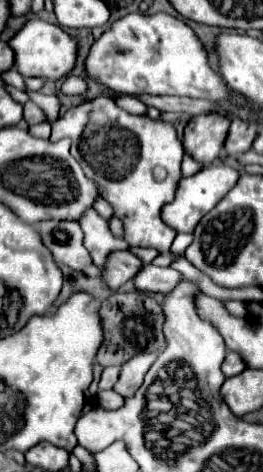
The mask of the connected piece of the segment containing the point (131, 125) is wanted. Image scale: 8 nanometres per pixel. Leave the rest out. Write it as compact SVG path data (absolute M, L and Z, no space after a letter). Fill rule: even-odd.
M89 100L89 102L81 102L79 106L73 106L73 108L69 108L63 116L59 116L55 122L51 122L51 140L53 142L57 142L57 140L61 140L61 138L71 138L71 156L81 164L81 168L83 168L83 172L89 176L89 178L95 178L95 182L101 186L101 192L103 192L103 198L113 206L113 210L115 210L115 216L117 218L121 218L123 220L123 224L125 224L125 240L131 244L131 246L153 246L153 248L157 248L159 252L169 252L169 248L171 248L171 244L173 244L173 240L175 240L175 236L177 236L177 232L175 232L175 228L171 228L171 226L167 226L163 220L161 220L161 208L165 206L165 204L169 204L173 198L175 198L175 190L177 190L177 184L179 184L179 178L181 178L181 158L183 158L183 144L179 142L179 138L177 138L177 134L175 134L175 128L173 128L173 124L169 124L169 122L163 122L163 120L151 120L149 116L133 116L133 114L129 114L129 112L125 112L125 110L121 110L119 106L115 106L113 102L109 102L109 110L103 110L103 104L97 104L99 106L99 110L95 110L93 112L93 102ZM119 134L125 134L125 136L129 136L129 140L125 142L123 140L123 144L119 142Z

